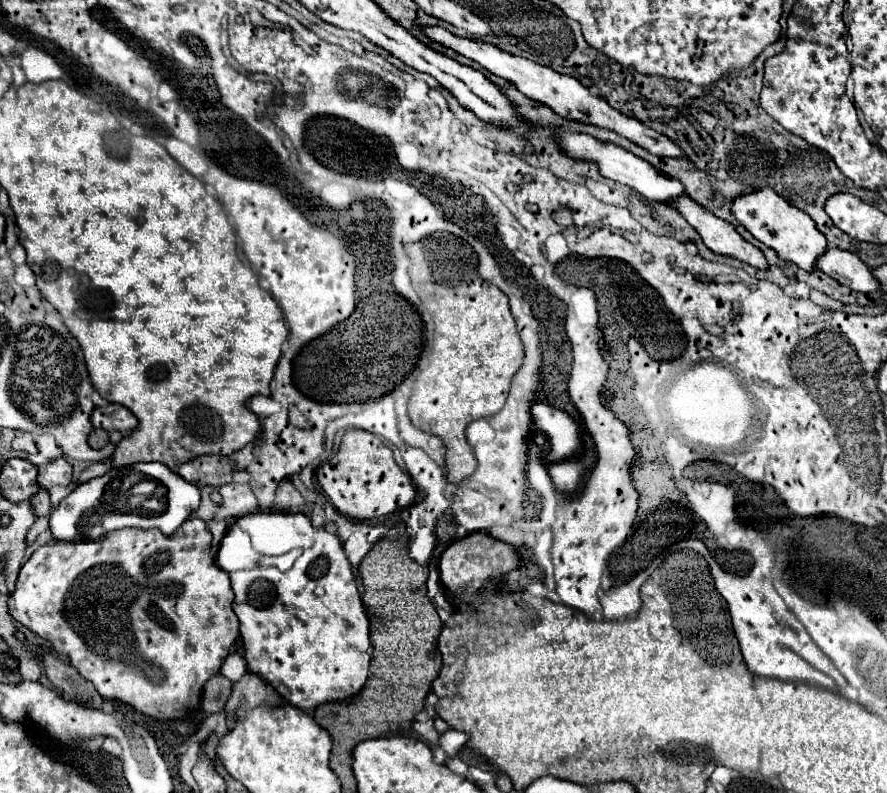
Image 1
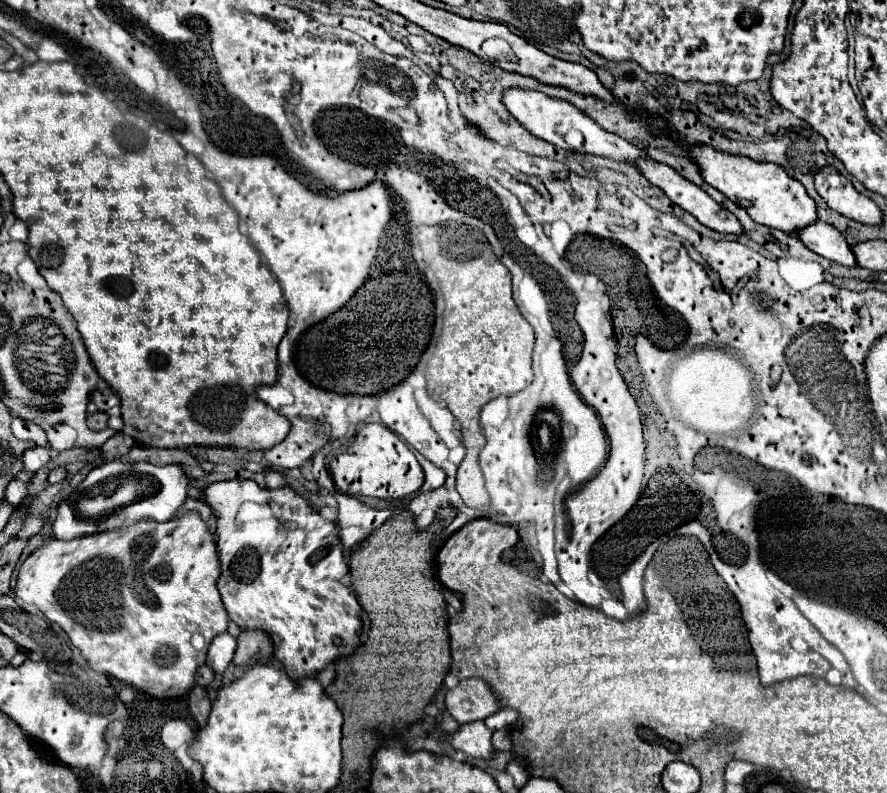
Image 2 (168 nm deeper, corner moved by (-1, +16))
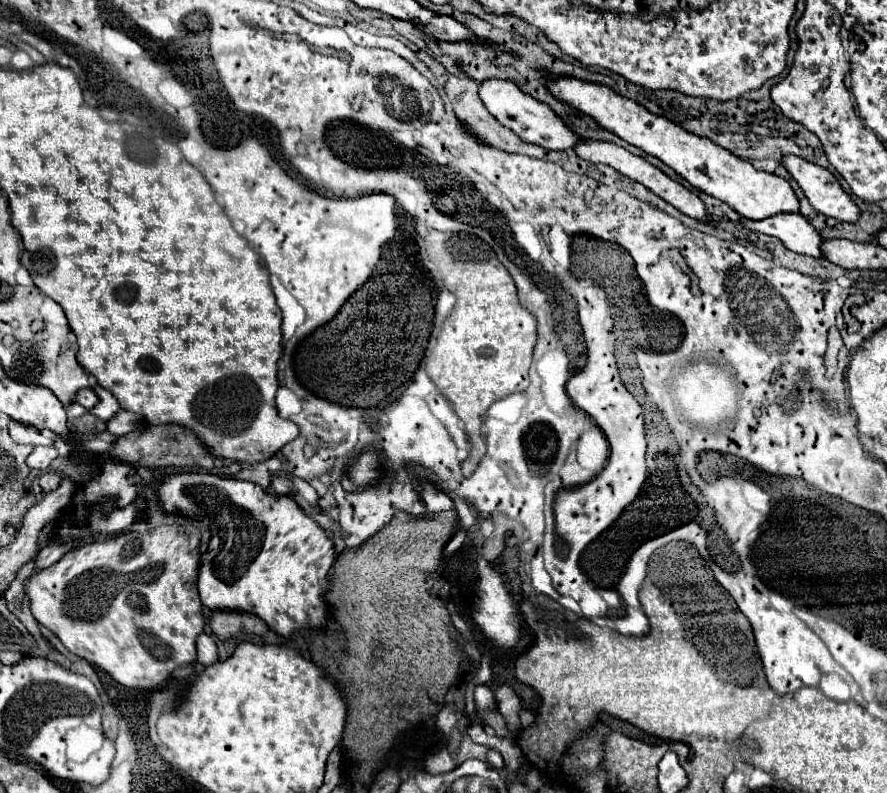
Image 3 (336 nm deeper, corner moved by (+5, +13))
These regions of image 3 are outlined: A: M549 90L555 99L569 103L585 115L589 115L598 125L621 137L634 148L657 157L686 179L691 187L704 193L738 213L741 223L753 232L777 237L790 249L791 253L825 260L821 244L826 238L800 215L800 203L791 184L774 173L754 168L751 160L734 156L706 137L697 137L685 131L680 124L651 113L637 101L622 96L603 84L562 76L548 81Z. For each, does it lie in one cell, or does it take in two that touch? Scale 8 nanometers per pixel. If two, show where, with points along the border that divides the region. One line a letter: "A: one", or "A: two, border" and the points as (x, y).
A: two, border (799, 212), (781, 212), (758, 220), (741, 218)

